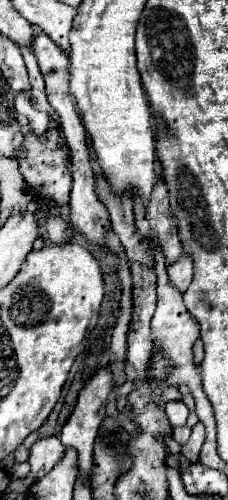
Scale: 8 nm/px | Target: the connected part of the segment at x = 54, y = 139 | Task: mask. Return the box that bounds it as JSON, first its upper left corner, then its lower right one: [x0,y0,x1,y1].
[19,129,71,203]

